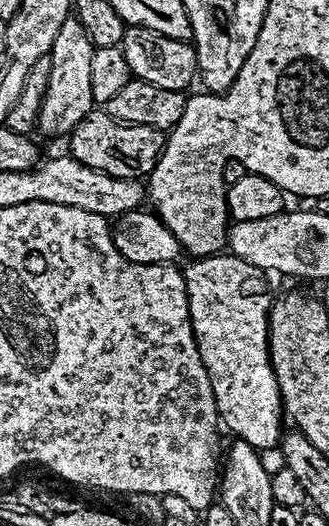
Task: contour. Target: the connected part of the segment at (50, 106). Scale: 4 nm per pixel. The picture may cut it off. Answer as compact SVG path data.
M73 17L60 25L60 33L56 33L56 41L50 50L50 76L46 86L46 95L42 99L42 107L38 110L37 130L46 135L69 136L72 128L91 111L96 104L92 97L92 53L95 47L84 33L84 25Z

